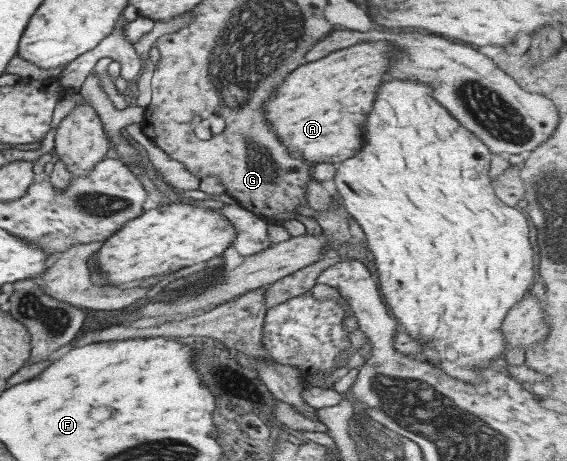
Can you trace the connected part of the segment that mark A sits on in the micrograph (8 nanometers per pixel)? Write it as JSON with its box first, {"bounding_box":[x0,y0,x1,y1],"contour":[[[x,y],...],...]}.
{"bounding_box":[262,43,391,164],"contour":[[[357,43],[355,47],[345,47],[331,52],[325,57],[309,63],[303,63],[290,71],[286,78],[274,89],[274,92],[262,103],[265,120],[275,133],[281,146],[288,153],[299,153],[301,160],[311,164],[339,163],[360,151],[361,127],[365,125],[365,115],[371,109],[373,93],[381,83],[381,77],[387,69],[391,45],[389,43]]]}

